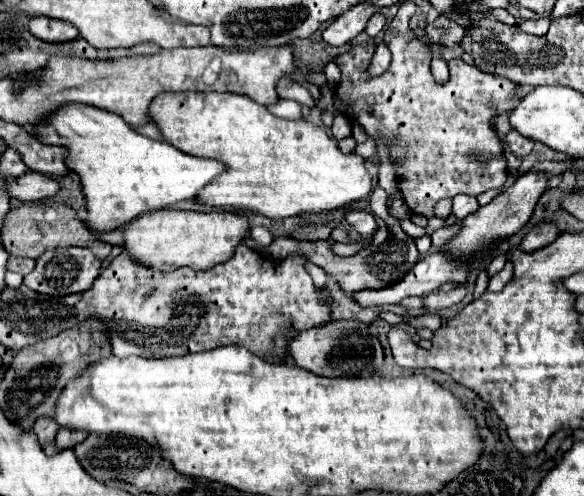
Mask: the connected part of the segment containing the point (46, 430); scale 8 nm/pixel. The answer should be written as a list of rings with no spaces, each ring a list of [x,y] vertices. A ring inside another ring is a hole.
[[[41,416],[41,420],[37,420],[33,430],[39,436],[39,442],[41,442],[45,454],[55,454],[57,452],[57,448],[55,448],[55,434],[57,434],[59,428],[53,424],[53,418]]]

